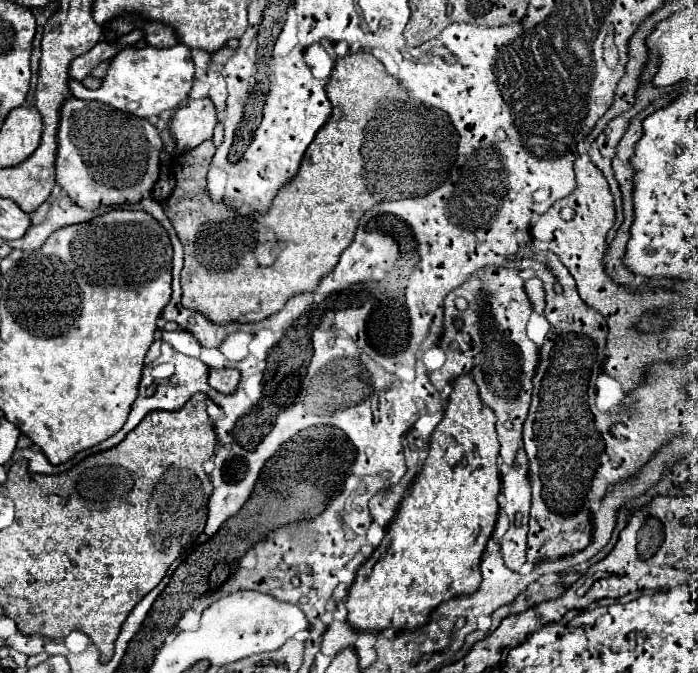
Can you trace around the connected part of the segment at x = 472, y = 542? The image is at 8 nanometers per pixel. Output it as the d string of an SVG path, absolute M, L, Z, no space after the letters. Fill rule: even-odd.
M470 374L458 376L458 380L452 382L452 394L448 396L444 418L430 434L428 456L420 472L416 474L408 494L402 498L394 522L388 524L384 540L358 568L354 584L348 590L348 622L356 630L414 630L428 622L428 614L440 602L454 596L468 596L478 590L482 552L500 510L500 470L496 464L500 444L494 424L496 416L490 406L482 404L474 378Z

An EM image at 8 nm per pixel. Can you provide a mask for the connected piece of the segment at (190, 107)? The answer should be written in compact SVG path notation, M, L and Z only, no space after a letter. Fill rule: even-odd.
M210 98L188 100L180 104L170 122L178 154L196 148L204 140L210 140L216 124L218 124L216 108Z

